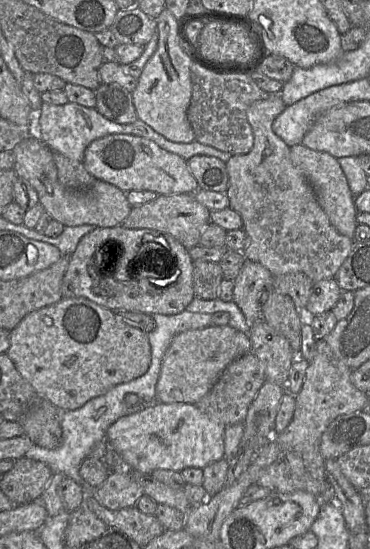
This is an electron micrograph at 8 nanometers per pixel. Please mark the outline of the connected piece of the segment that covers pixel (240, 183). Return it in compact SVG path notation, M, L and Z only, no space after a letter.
M279 94L270 95L248 107L246 116L252 128L254 144L247 154L232 155L225 163L228 173L228 188L225 194L229 199L229 207L241 216L243 229L248 236L248 245L242 251L247 260L261 264L273 276L303 273L316 283L335 277L348 257L354 240L340 234L330 223L307 178L293 165L290 147L274 133L273 121L285 108Z

